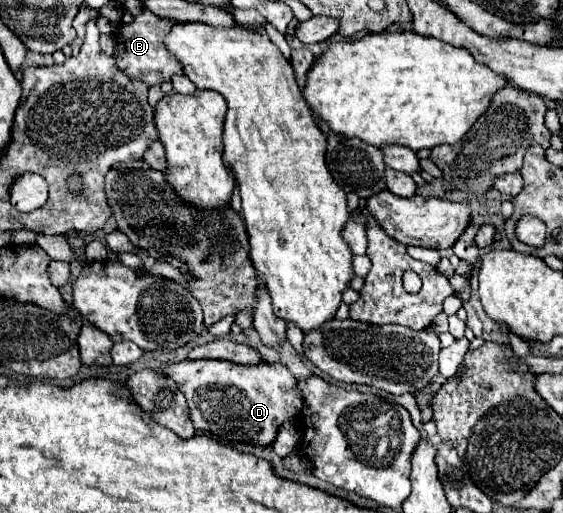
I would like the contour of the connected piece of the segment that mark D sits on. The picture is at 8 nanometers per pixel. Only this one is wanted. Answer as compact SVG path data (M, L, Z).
M185 359L167 365L161 371L173 377L183 389L195 429L223 435L231 441L269 445L273 443L279 425L297 415L303 407L303 397L297 389L297 381L281 363L233 365L229 361L217 359Z

